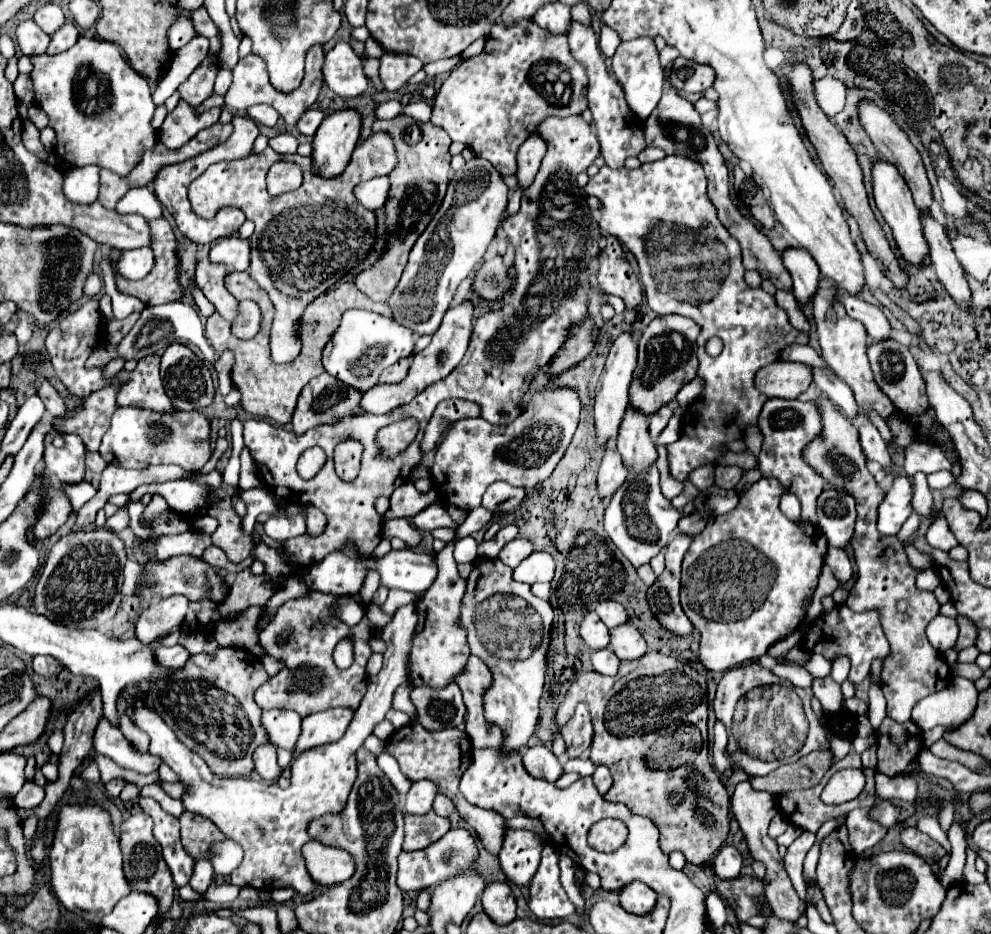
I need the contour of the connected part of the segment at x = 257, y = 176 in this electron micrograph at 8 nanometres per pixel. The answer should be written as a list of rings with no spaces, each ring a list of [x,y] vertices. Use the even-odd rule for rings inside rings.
[[[372,132],[352,154],[350,164],[342,174],[336,178],[322,178],[312,170],[312,158],[300,156],[300,154],[278,154],[270,146],[260,152],[252,154],[244,160],[234,162],[218,162],[212,164],[198,180],[190,184],[190,202],[192,210],[202,218],[212,218],[220,206],[238,206],[244,210],[246,218],[250,218],[256,228],[250,238],[252,242],[252,260],[250,260],[250,276],[268,292],[276,314],[272,320],[270,330],[270,348],[272,348],[272,360],[274,362],[292,362],[300,352],[300,338],[294,324],[300,320],[304,308],[308,302],[312,302],[316,296],[332,288],[342,276],[346,276],[352,270],[352,246],[370,246],[370,232],[376,232],[376,214],[372,210],[366,210],[362,204],[358,204],[354,196],[354,186],[358,182],[384,176],[396,168],[396,148],[392,144],[392,136],[388,132]],[[278,160],[290,160],[302,166],[304,170],[304,184],[294,190],[280,196],[268,194],[266,188],[266,174],[268,168]]]

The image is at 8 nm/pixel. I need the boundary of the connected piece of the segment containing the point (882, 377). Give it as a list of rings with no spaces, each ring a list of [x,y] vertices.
[[[880,340],[876,344],[868,346],[868,360],[874,372],[876,384],[882,388],[882,392],[894,402],[896,408],[900,408],[904,414],[920,414],[928,410],[928,396],[924,392],[924,380],[920,376],[920,370],[910,354],[910,348],[900,344],[898,340]]]

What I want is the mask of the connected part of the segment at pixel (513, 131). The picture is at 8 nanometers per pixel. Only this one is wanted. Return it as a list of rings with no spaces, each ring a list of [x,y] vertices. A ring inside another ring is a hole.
[[[496,20],[496,24],[492,24],[490,28],[484,50],[474,58],[462,60],[442,82],[440,92],[434,98],[430,122],[444,128],[452,140],[458,140],[472,148],[476,156],[490,160],[502,176],[514,176],[516,152],[520,148],[518,128],[524,132],[532,132],[532,128],[536,128],[536,124],[542,124],[548,116],[566,118],[580,114],[586,108],[586,86],[588,78],[584,66],[572,56],[566,36],[552,36],[550,32],[544,32],[544,28],[534,24],[534,20],[518,20],[516,24],[504,24],[502,20]],[[548,82],[554,86],[554,94],[544,90]]]

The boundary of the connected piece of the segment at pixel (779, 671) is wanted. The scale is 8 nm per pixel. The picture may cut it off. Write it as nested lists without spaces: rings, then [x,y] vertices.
[[[778,665],[772,669],[772,672],[780,678],[787,679],[794,686],[796,686],[796,678],[803,678],[805,686],[811,686],[812,684],[812,675],[802,667]]]

